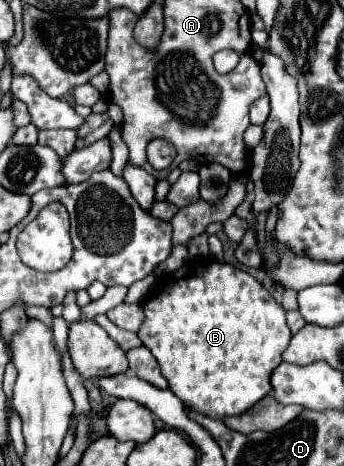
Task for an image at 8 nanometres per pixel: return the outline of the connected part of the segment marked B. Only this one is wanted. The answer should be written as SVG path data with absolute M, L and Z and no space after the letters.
M212 258L190 260L158 282L142 308L144 322L138 330L138 338L152 350L164 378L170 384L168 388L188 408L222 420L224 416L238 416L246 412L254 406L254 402L270 394L270 370L282 362L282 352L286 350L292 334L286 324L286 310L254 276Z

